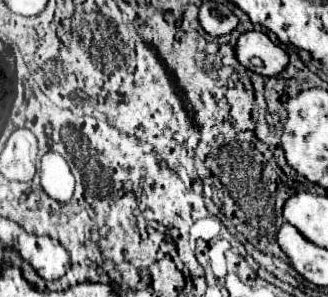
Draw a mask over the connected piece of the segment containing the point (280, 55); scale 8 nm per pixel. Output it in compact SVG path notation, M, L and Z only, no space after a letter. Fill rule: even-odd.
M263 31L241 33L235 43L235 57L243 67L263 77L279 75L281 69L285 69L289 63L289 55L279 45L275 45ZM251 57L259 57L263 65L255 67L251 63Z

